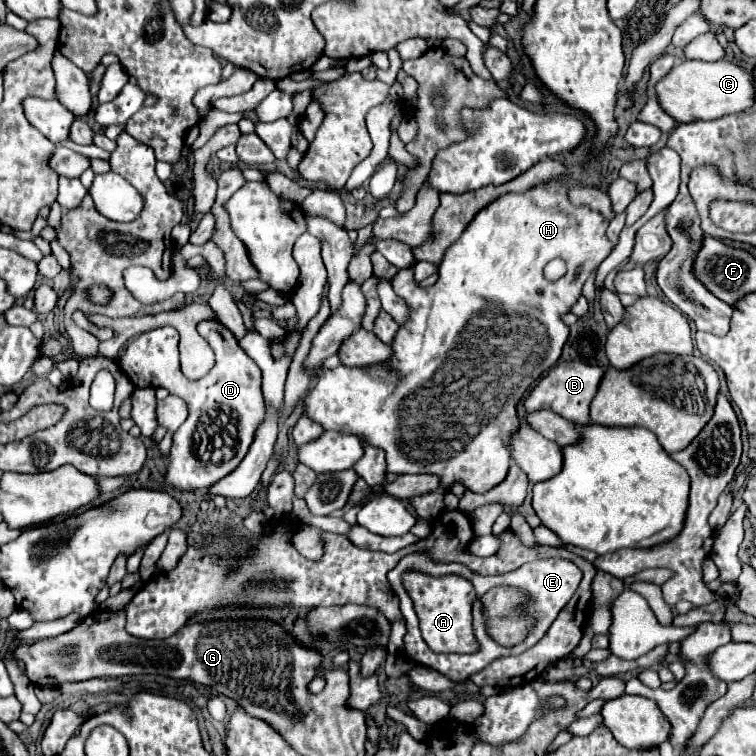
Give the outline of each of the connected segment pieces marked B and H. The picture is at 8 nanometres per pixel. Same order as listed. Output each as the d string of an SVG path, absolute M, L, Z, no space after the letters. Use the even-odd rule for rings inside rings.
M560 362L530 392L530 396L526 398L526 410L528 412L554 410L578 426L590 426L592 424L590 402L598 392L604 372L606 372L606 368L602 368L602 366L592 366L592 364L584 364L584 362Z
M550 182L546 186L536 186L524 194L504 194L504 198L498 198L496 202L492 202L492 206L480 210L480 214L476 214L476 218L470 222L468 230L444 252L444 258L438 268L440 278L434 286L430 286L430 288L419 286L414 281L414 272L408 272L408 270L400 270L392 278L394 292L400 298L404 298L410 306L410 318L398 330L398 334L392 342L392 350L396 352L394 360L382 368L318 370L314 384L304 394L304 400L302 400L304 412L302 414L312 418L314 422L318 422L324 430L334 430L340 434L356 434L356 436L362 436L366 440L366 444L382 448L386 452L387 473L426 474L428 472L428 474L438 474L442 478L444 490L450 488L452 482L464 482L464 486L476 494L488 492L490 488L500 484L504 480L504 476L508 474L508 466L510 466L508 442L512 440L512 434L516 434L516 430L520 428L518 402L530 390L530 386L536 380L540 380L542 374L548 372L558 362L558 358L562 354L562 346L569 336L570 329L562 322L560 316L566 314L570 310L570 306L582 296L584 280L588 280L588 276L592 272L596 272L596 268L608 258L608 254L614 248L606 236L606 228L608 228L608 220L600 212L594 212L588 206L570 204L570 200L566 196L566 186L562 182ZM554 258L562 258L566 262L568 270L560 280L550 282L544 278L544 266ZM578 268L582 268L580 276L576 276Z

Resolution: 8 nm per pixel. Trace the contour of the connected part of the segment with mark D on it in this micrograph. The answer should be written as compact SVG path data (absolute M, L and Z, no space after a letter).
M202 320L198 324L200 336L216 354L214 368L200 380L188 380L180 370L178 332L170 326L140 334L128 344L126 354L120 356L120 368L138 388L166 388L188 404L188 420L174 432L168 454L164 482L180 492L206 492L220 478L228 476L246 456L254 432L264 420L264 400L260 388L260 368L238 346L234 334L216 320Z

